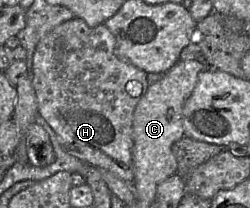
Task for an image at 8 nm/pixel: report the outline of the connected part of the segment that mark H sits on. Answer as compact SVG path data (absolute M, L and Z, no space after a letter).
M76 17L45 35L33 56L33 87L38 114L54 130L62 148L83 162L108 170L128 183L134 182L133 115L149 87L147 76L146 72L117 55L116 39L104 23L92 27Z

